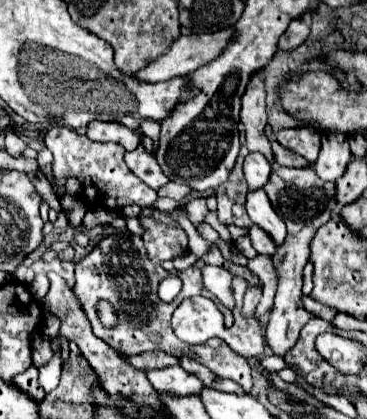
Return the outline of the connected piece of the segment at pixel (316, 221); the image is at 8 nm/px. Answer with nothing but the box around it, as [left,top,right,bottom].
[263,165,337,357]

